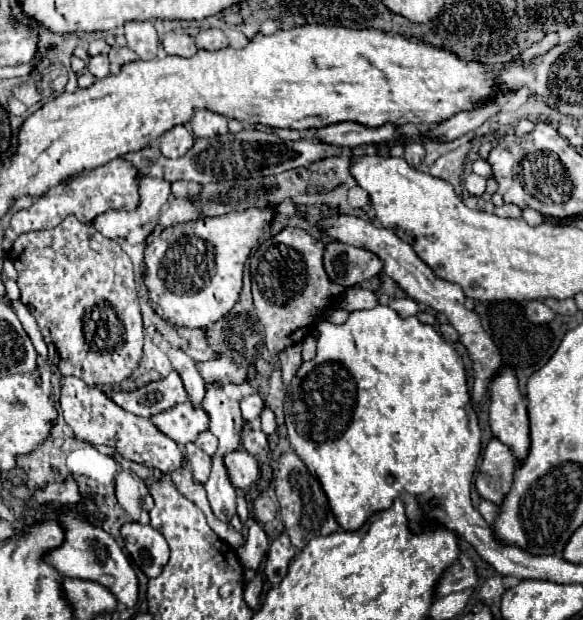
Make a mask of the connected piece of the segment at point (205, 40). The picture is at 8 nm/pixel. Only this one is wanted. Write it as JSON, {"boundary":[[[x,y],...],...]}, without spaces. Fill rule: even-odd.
{"boundary":[[[208,28],[208,30],[200,30],[198,36],[196,36],[196,46],[202,48],[202,50],[222,50],[228,46],[228,40],[226,36],[222,34],[222,30],[218,28]]]}

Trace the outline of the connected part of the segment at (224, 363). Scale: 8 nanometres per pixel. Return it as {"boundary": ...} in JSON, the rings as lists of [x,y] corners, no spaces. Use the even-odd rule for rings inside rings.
{"boundary":[[[216,356],[206,362],[198,362],[198,370],[206,382],[234,382],[240,384],[246,380],[246,370],[230,362],[226,356]]]}

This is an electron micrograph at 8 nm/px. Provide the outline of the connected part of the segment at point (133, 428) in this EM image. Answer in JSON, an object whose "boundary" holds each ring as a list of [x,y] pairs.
{"boundary":[[[70,376],[68,378],[62,378],[60,408],[62,408],[62,414],[64,414],[66,424],[74,432],[74,438],[78,438],[82,442],[88,442],[88,444],[94,444],[94,446],[102,446],[102,444],[104,446],[110,446],[120,456],[124,456],[126,460],[144,464],[148,468],[158,468],[164,474],[170,472],[170,476],[174,478],[174,484],[180,490],[180,494],[184,494],[192,502],[196,502],[200,506],[200,510],[206,514],[206,520],[210,522],[210,528],[226,544],[230,544],[232,548],[244,546],[244,542],[246,542],[244,536],[240,532],[236,532],[228,522],[222,522],[222,520],[218,520],[212,514],[212,508],[208,504],[204,486],[192,482],[190,472],[182,470],[182,450],[180,450],[180,446],[172,438],[168,438],[166,434],[162,434],[148,418],[142,418],[142,416],[136,416],[136,414],[126,412],[118,404],[114,404],[100,388],[88,388],[80,378],[70,378]]]}

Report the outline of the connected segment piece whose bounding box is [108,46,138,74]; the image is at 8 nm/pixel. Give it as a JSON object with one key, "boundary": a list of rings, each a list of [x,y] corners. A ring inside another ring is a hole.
{"boundary":[[[124,46],[124,48],[112,48],[108,58],[110,58],[110,74],[118,74],[124,64],[134,62],[138,56],[128,46]]]}

